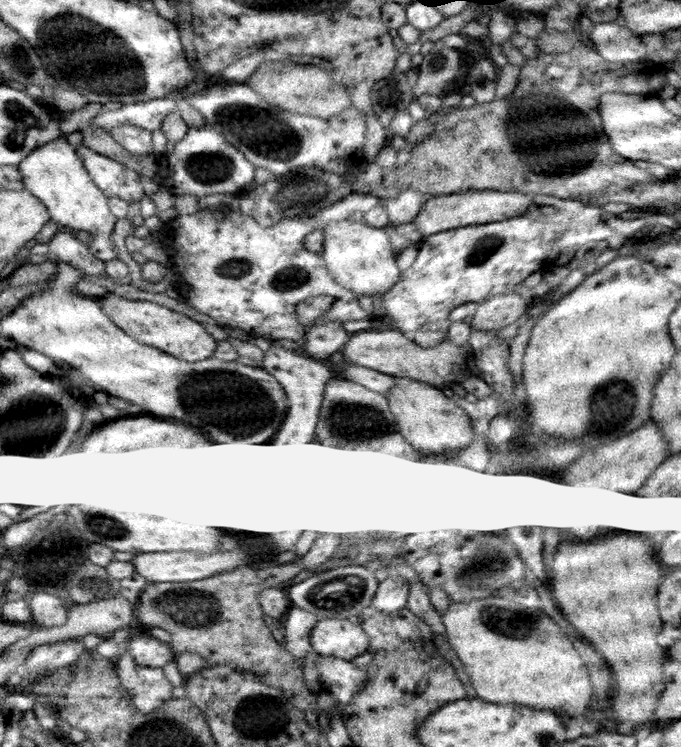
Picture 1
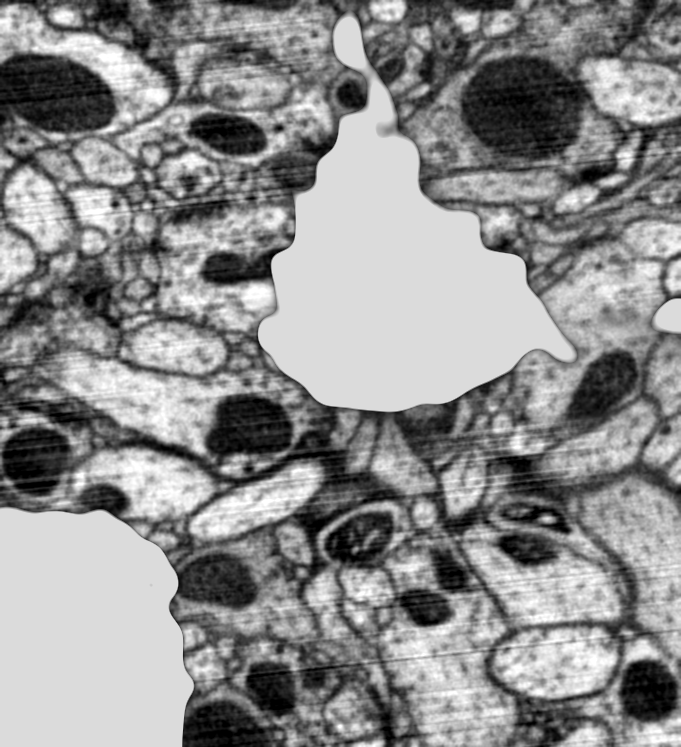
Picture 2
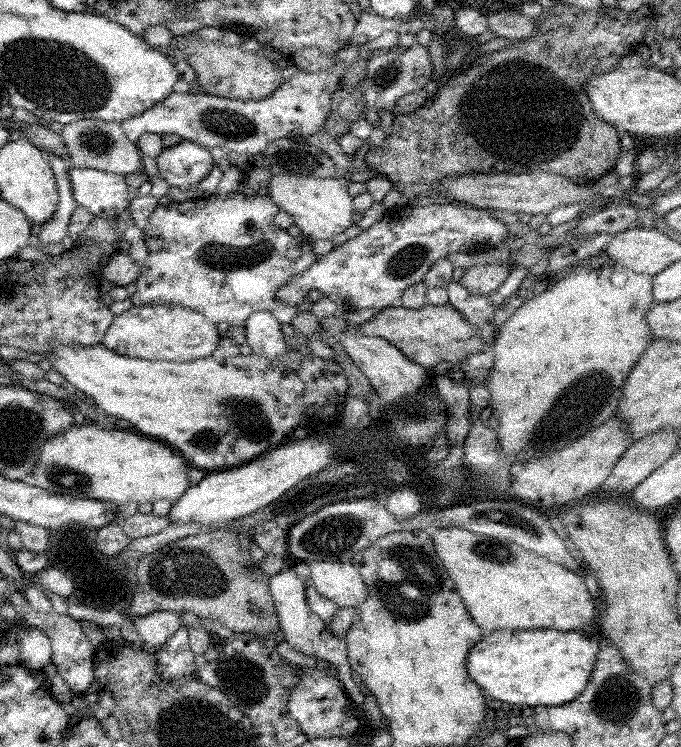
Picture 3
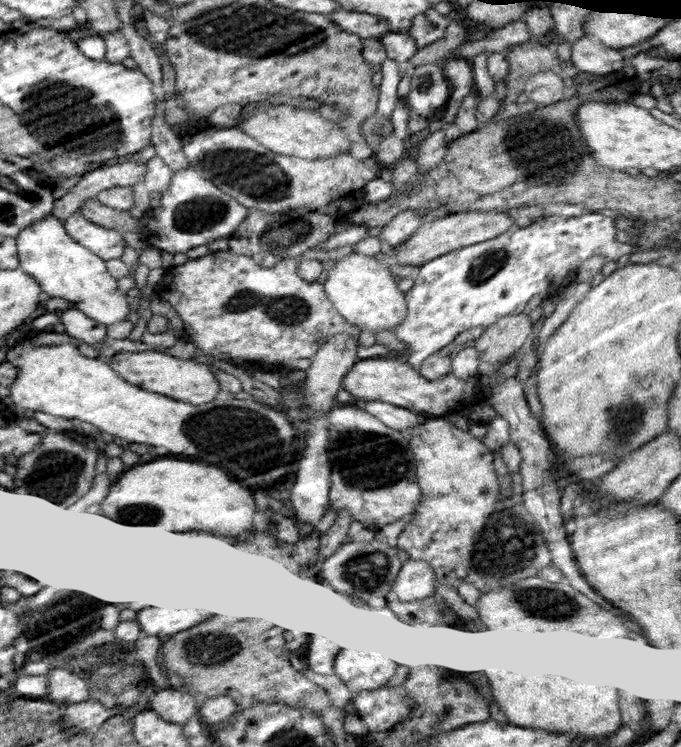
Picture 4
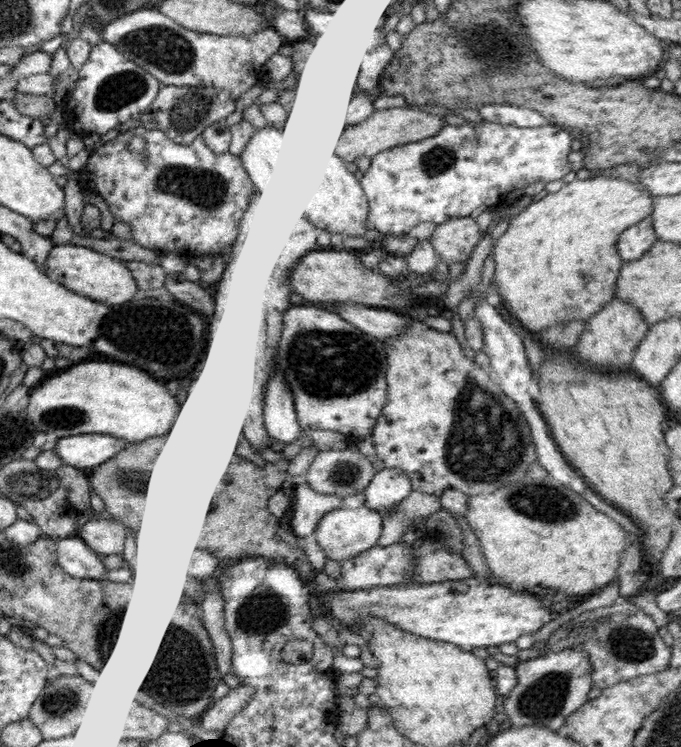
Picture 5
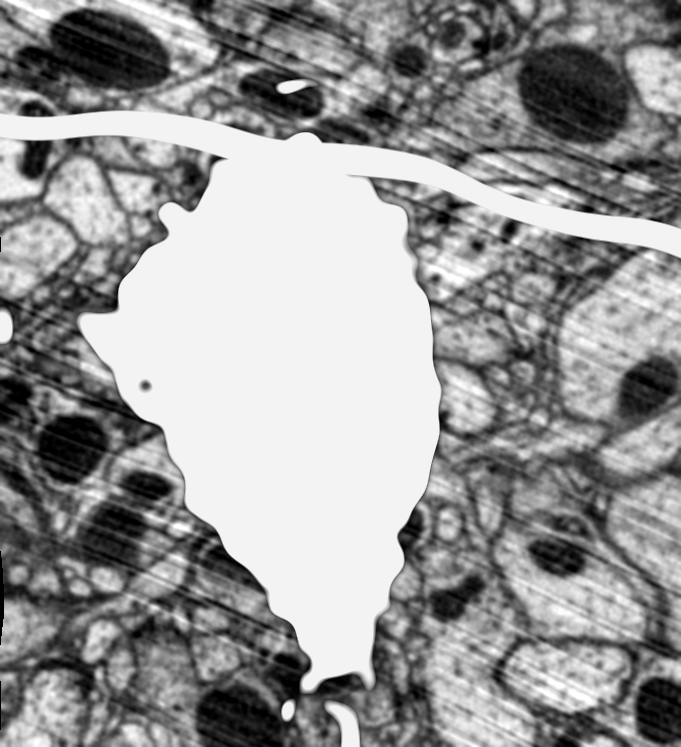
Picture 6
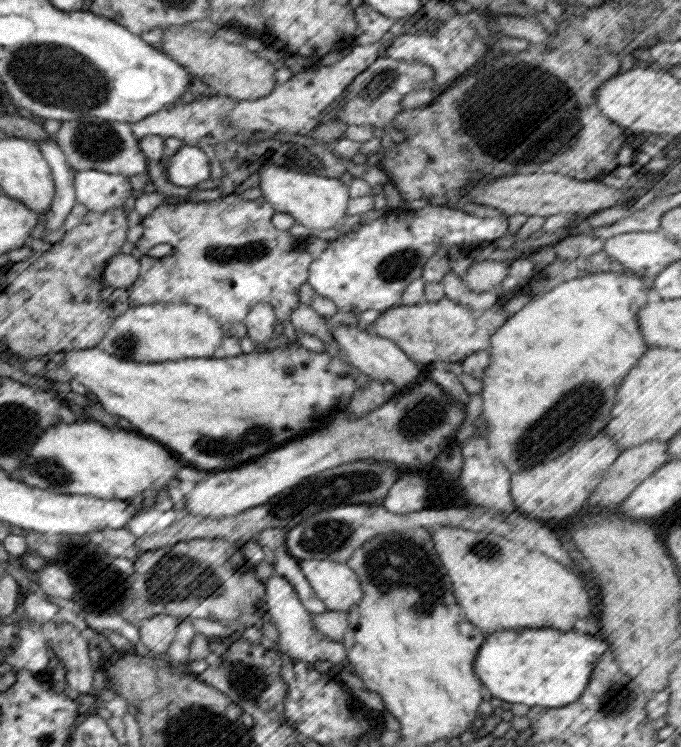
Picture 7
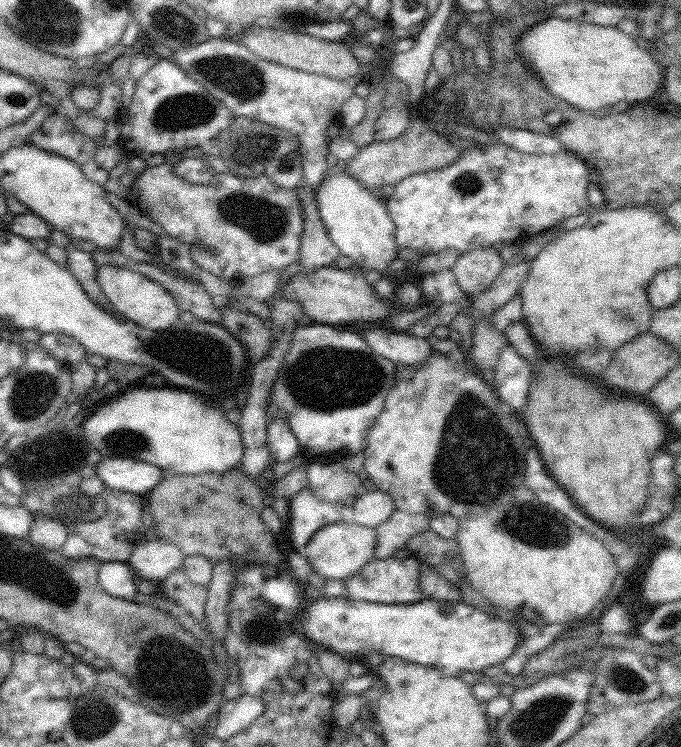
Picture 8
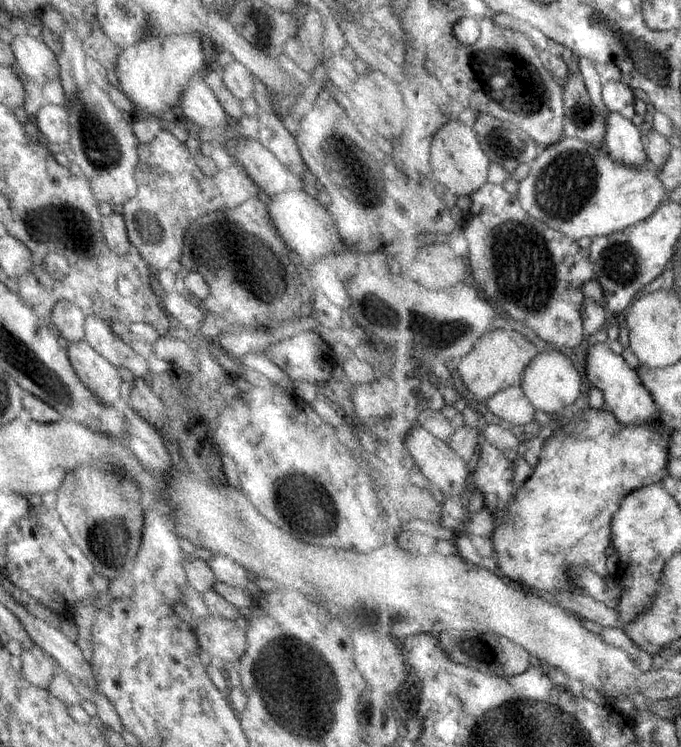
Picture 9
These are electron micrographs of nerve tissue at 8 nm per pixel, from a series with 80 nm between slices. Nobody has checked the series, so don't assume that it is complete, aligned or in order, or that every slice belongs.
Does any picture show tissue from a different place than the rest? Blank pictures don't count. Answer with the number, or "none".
9

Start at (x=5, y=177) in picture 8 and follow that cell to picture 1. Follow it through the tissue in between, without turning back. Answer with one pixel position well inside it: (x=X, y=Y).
(x=55, y=173)

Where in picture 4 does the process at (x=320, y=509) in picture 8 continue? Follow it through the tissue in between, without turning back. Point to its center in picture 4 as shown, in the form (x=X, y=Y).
(x=323, y=647)

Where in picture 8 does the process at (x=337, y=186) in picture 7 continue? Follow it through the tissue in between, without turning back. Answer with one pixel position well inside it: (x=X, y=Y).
(x=356, y=222)

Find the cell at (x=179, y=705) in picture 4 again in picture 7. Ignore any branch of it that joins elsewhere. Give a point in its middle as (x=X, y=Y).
(x=158, y=632)

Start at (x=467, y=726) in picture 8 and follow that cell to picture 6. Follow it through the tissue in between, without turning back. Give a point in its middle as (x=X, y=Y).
(x=468, y=622)

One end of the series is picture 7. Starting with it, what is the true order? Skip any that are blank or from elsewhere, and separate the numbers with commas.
7, 3, 2, 6, 1, 4, 5, 8

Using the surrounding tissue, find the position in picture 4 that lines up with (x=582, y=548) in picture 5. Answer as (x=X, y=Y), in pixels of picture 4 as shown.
(x=590, y=692)

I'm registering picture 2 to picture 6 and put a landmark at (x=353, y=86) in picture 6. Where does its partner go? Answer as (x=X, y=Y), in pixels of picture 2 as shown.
(x=298, y=121)

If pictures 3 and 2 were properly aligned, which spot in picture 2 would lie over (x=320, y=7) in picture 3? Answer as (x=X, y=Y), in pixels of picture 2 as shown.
(x=318, y=13)

